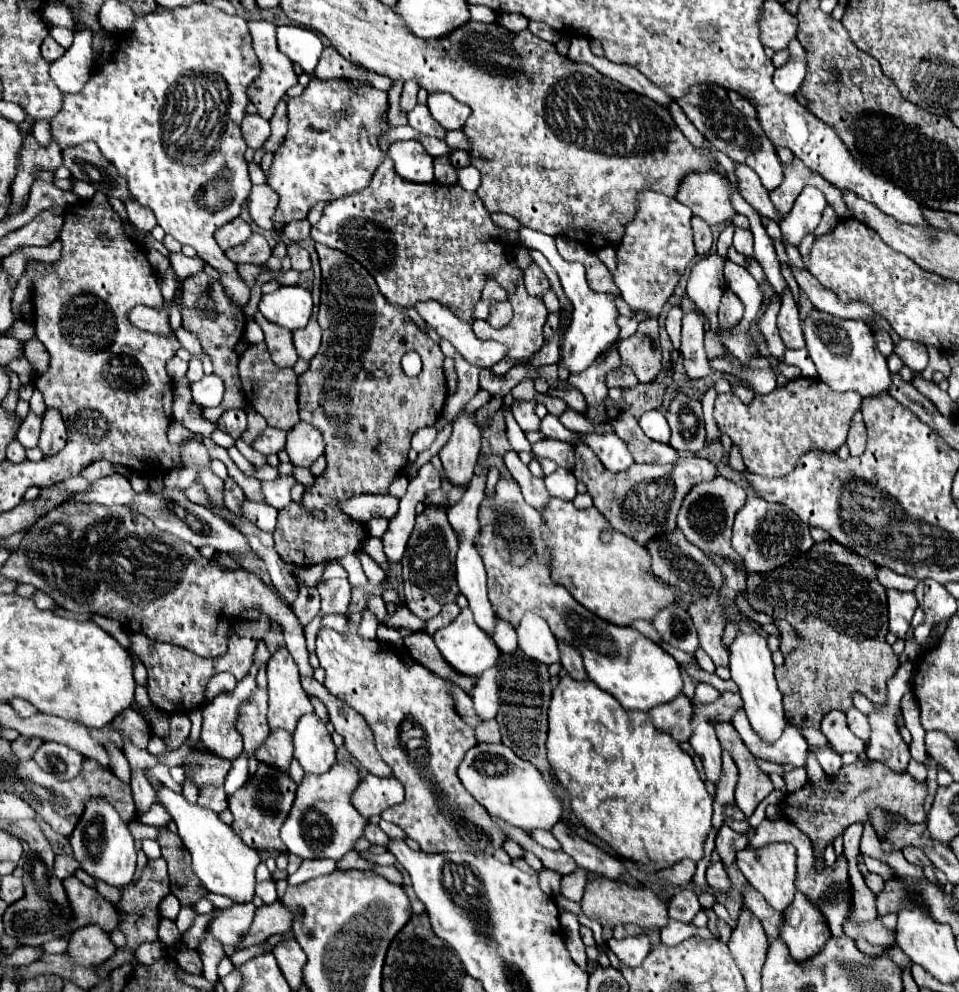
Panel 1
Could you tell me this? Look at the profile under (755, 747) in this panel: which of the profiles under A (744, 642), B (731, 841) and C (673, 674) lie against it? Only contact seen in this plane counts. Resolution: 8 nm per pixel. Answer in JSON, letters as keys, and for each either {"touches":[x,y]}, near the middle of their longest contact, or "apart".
{"A":{"touches":[758,733]},"B":"apart","C":"apart"}

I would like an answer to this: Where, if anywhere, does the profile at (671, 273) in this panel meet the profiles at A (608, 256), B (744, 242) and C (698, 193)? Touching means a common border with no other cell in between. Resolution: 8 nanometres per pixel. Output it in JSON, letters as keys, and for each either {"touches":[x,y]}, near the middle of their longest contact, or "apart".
{"A":{"touches":[617,260]},"B":"apart","C":{"touches":[685,205]}}

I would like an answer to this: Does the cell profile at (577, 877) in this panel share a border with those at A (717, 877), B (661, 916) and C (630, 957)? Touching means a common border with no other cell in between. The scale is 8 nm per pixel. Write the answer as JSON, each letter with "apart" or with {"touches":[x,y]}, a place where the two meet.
{"A":"apart","B":{"touches":[583,891]},"C":"apart"}

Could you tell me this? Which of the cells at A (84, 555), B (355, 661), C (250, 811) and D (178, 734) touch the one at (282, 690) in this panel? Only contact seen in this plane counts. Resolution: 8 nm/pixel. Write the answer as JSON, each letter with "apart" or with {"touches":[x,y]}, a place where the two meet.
{"A":{"touches":[298,670]},"B":"apart","C":"apart","D":"apart"}

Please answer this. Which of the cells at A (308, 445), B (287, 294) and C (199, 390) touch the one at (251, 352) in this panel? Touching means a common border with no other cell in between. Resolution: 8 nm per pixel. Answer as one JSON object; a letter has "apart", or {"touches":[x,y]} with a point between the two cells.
{"A":{"touches":[294,425]},"B":"apart","C":"apart"}

